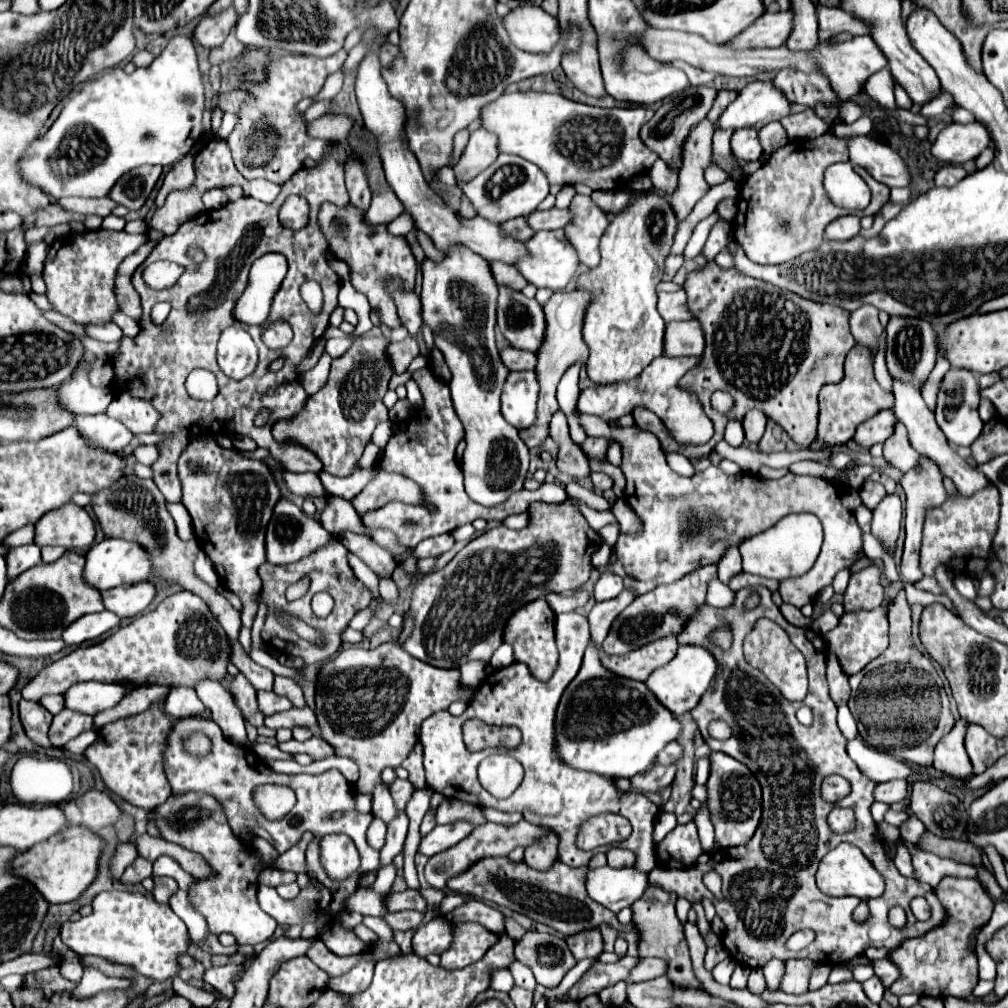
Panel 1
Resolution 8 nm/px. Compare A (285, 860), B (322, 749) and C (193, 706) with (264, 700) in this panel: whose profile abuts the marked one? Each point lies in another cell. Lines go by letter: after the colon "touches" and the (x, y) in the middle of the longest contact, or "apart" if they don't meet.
A: apart
B: apart
C: apart

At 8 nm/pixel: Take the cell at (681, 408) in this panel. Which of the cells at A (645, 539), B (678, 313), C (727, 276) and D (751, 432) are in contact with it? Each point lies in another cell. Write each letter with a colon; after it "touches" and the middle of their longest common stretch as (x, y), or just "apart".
A: touches (593, 415)
B: apart
C: touches (697, 443)
D: apart

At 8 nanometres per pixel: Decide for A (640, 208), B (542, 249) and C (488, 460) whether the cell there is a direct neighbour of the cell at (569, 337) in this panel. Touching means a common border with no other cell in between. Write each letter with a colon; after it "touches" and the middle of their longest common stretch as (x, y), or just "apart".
A: touches (584, 317)
B: touches (565, 288)
C: touches (523, 440)

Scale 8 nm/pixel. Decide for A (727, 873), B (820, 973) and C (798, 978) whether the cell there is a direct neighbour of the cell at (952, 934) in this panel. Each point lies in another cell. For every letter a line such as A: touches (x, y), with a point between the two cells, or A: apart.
A: touches (932, 927)
B: apart
C: apart

